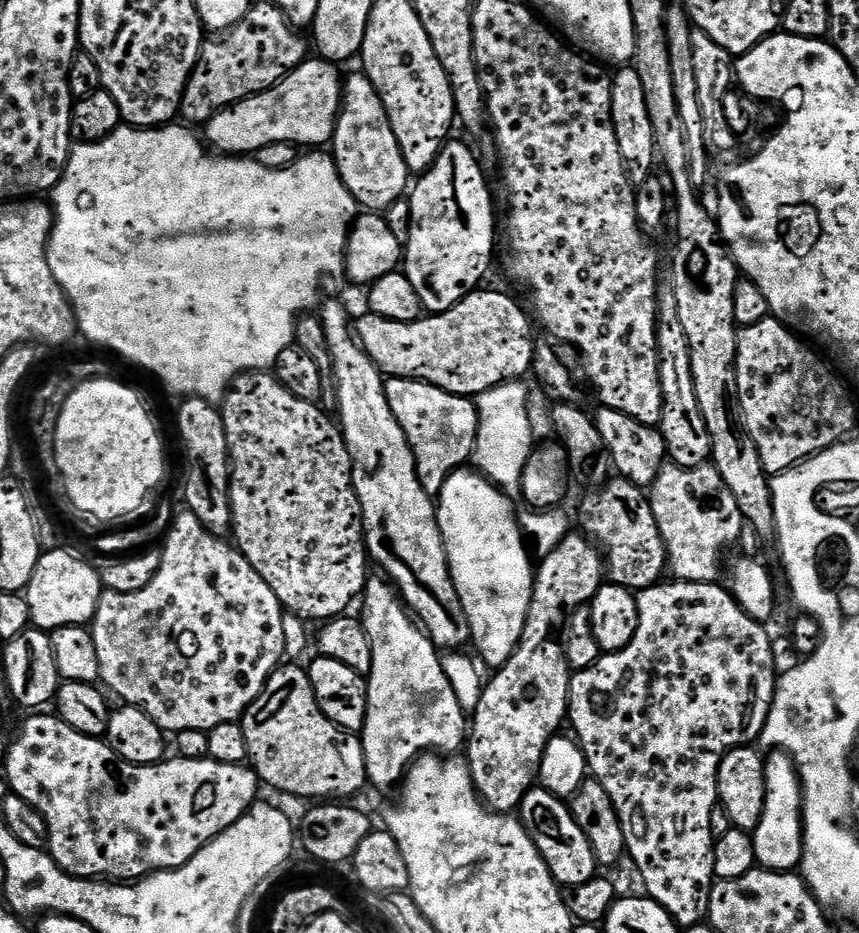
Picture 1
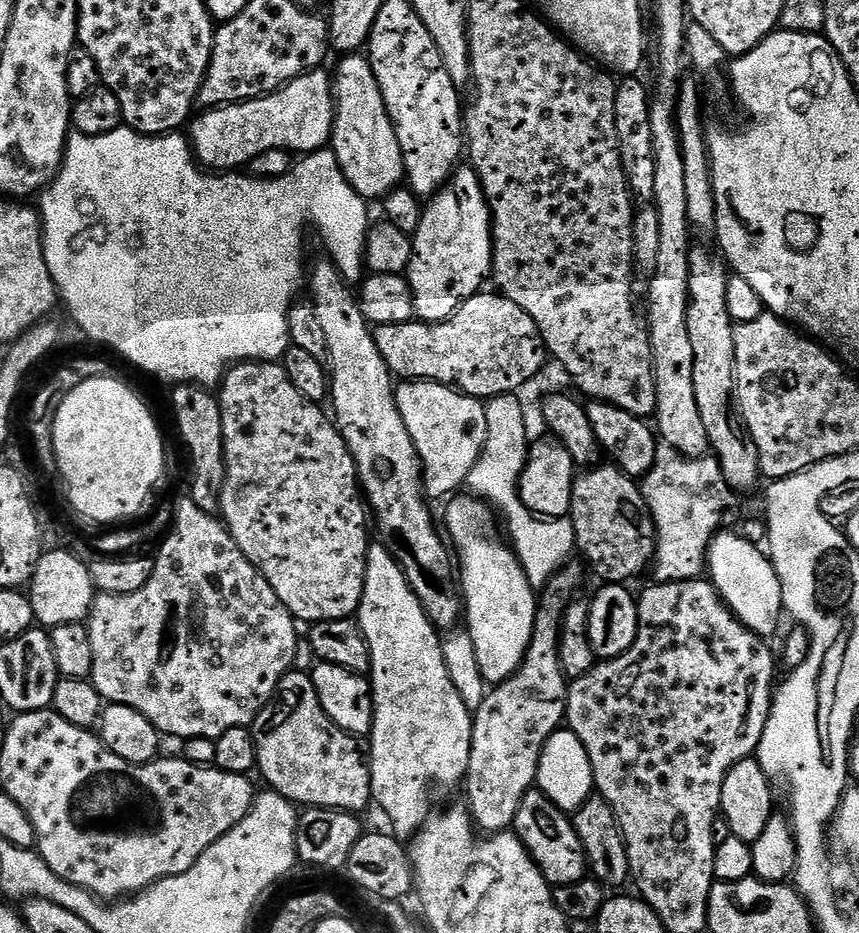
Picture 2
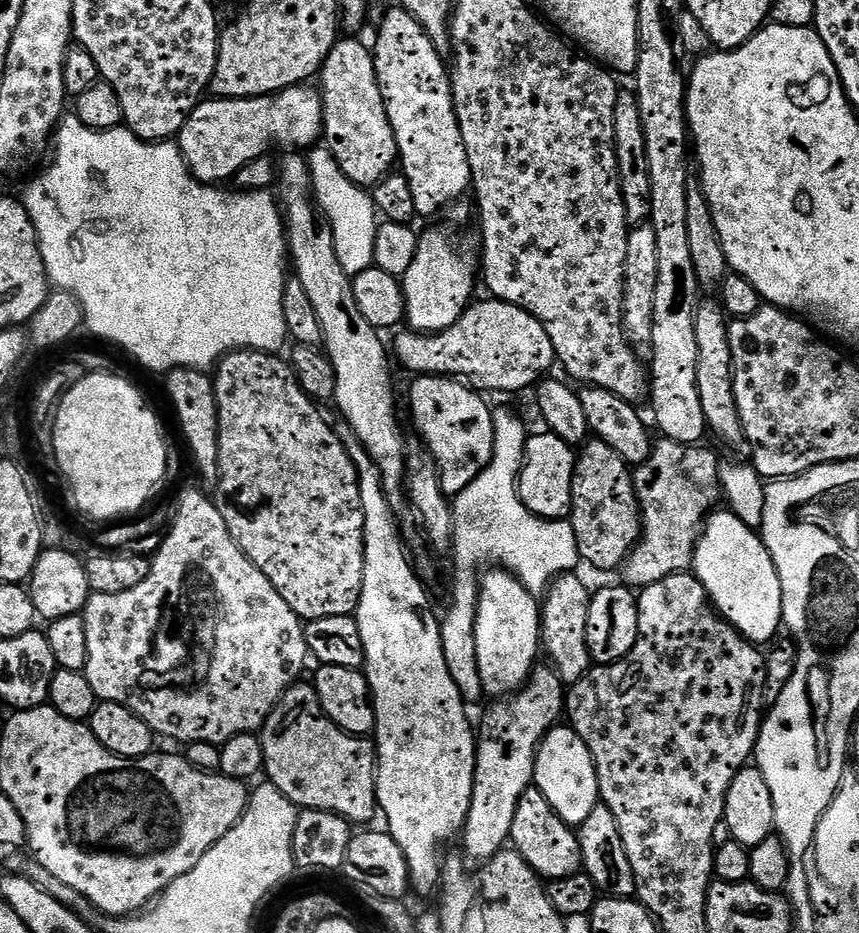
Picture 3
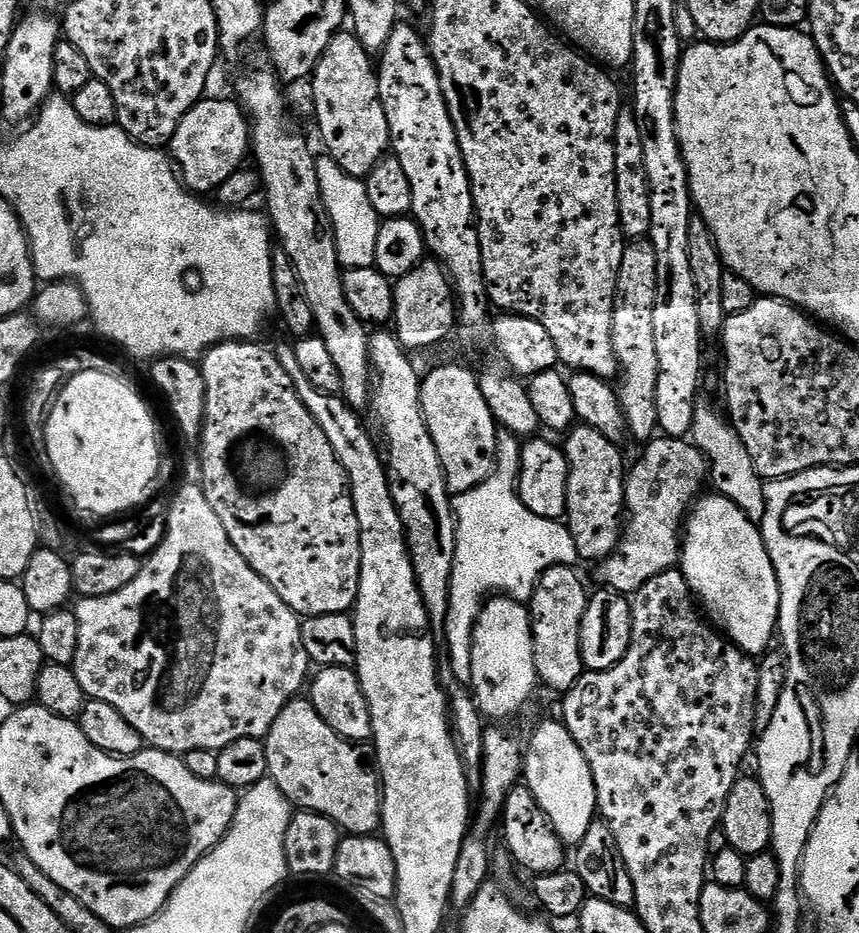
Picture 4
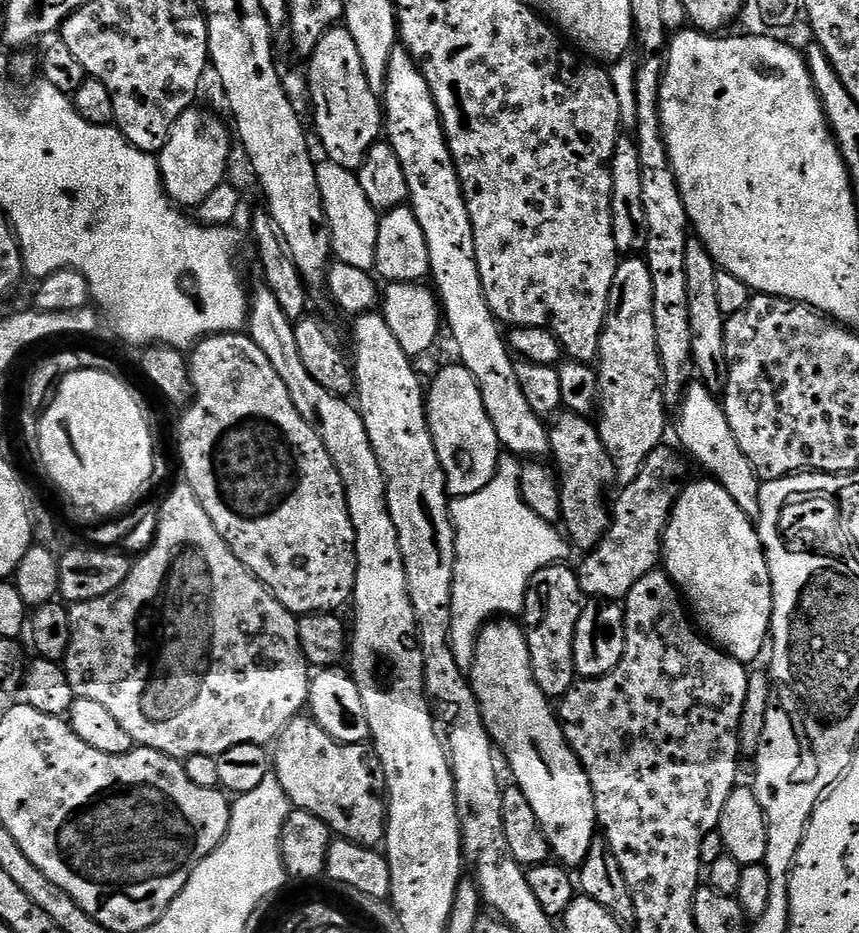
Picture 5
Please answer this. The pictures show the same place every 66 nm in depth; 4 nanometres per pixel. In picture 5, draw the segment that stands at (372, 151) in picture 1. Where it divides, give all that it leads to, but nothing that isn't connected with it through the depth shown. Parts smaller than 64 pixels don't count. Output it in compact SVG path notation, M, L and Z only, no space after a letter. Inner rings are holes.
M337 26L332 28L323 38L322 42L318 44L316 49L312 51L308 64L308 88L312 91L312 108L316 111L316 132L320 135L320 144L324 147L324 156L327 159L333 160L338 166L343 168L351 168L353 170L359 169L360 163L368 156L368 151L375 146L381 139L382 129L385 127L386 121L382 111L382 100L378 95L377 89L370 86L367 81L366 70L363 69L362 54L358 54L358 46L354 44L354 38L348 33L347 27Z

